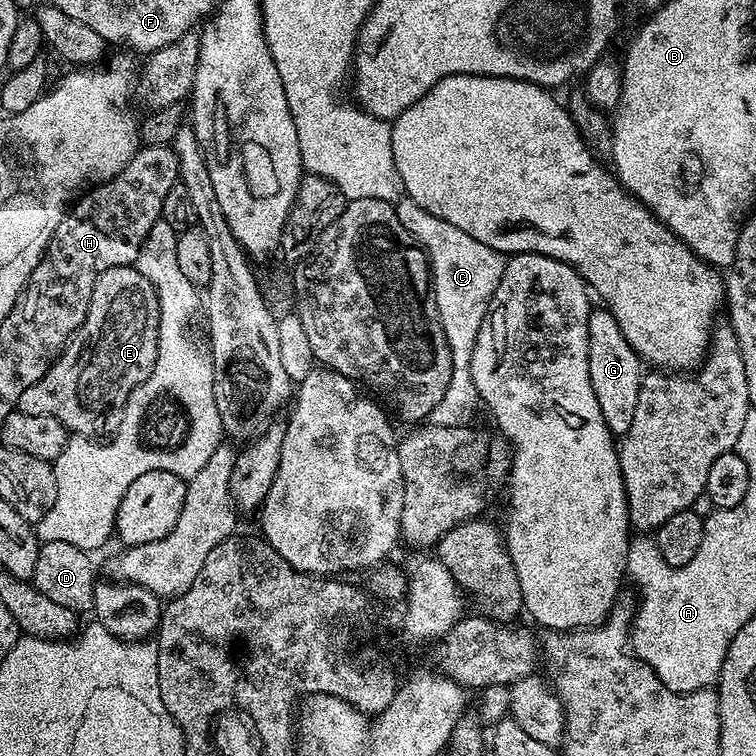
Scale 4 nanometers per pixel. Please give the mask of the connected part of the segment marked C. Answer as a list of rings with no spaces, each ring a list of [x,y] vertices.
[[[401,198],[395,201],[394,207],[398,222],[410,230],[410,234],[428,254],[432,296],[436,299],[446,344],[450,346],[450,386],[446,386],[442,402],[434,406],[430,420],[438,426],[459,428],[469,423],[472,410],[478,405],[474,378],[470,374],[470,358],[474,358],[474,342],[478,342],[478,330],[482,330],[494,290],[498,290],[498,282],[502,282],[506,256],[478,242],[478,238],[470,238],[466,230],[458,230],[458,226],[450,226],[450,222],[430,214],[430,210],[422,210],[418,202]]]

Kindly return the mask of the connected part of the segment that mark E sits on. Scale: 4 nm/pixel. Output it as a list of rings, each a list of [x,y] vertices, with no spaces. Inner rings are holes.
[[[134,266],[111,268],[96,280],[94,294],[82,326],[68,342],[68,347],[52,363],[50,370],[24,391],[19,411],[26,414],[46,414],[58,418],[69,433],[99,437],[99,432],[123,410],[128,399],[140,392],[142,382],[150,378],[158,358],[158,330],[160,329],[160,298],[154,285]]]

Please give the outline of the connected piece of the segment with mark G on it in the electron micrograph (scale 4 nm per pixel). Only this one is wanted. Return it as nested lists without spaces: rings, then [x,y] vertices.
[[[603,306],[593,307],[588,314],[588,361],[590,362],[590,386],[594,386],[594,398],[598,400],[598,410],[602,412],[602,422],[612,431],[613,437],[623,438],[630,430],[634,418],[634,409],[638,406],[638,390],[642,379],[642,361],[640,356],[626,342],[614,314]]]

